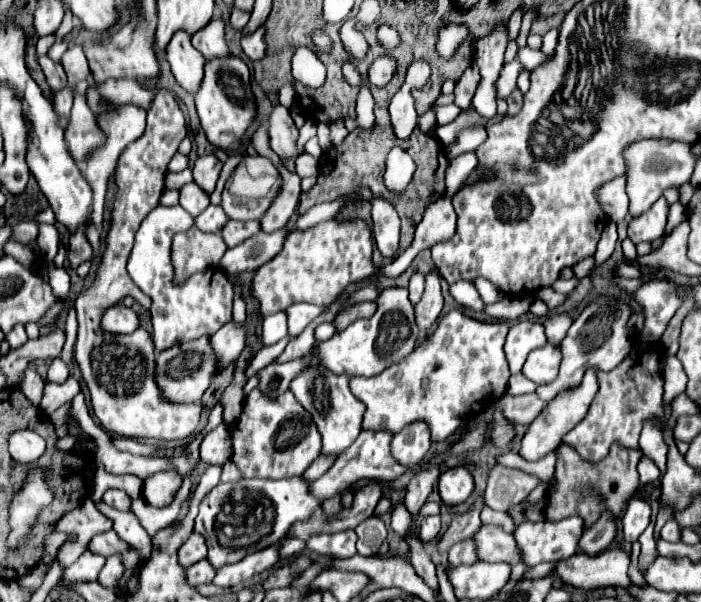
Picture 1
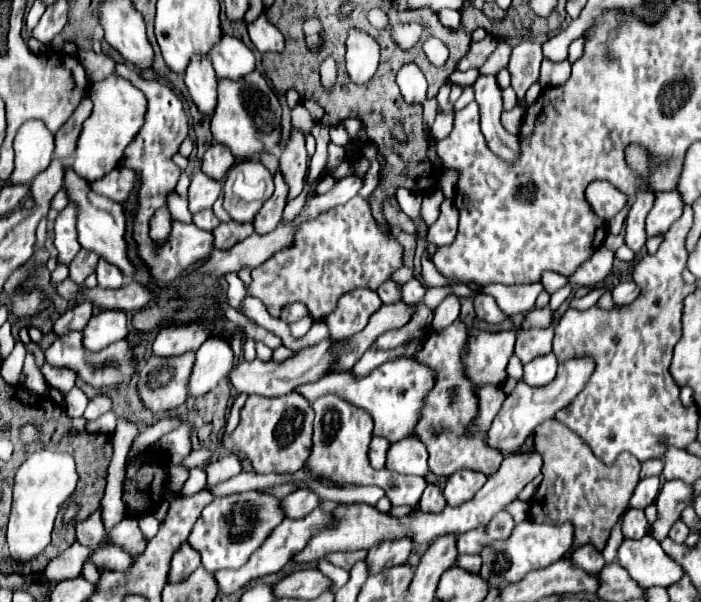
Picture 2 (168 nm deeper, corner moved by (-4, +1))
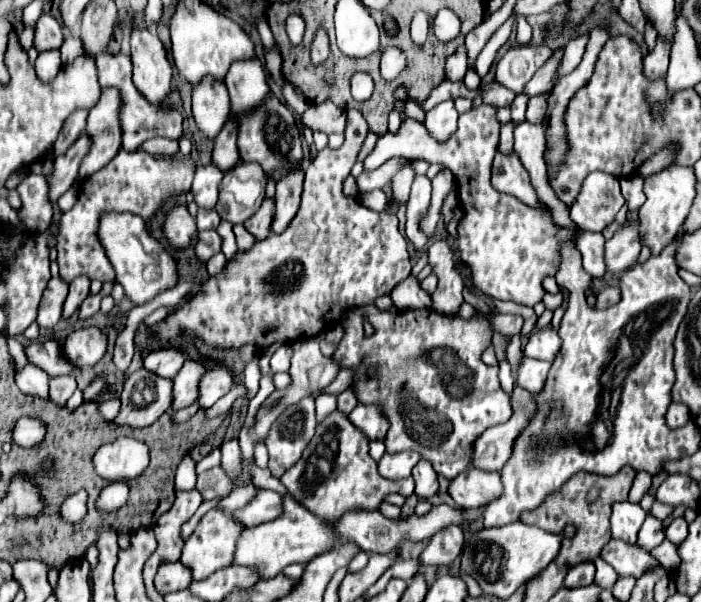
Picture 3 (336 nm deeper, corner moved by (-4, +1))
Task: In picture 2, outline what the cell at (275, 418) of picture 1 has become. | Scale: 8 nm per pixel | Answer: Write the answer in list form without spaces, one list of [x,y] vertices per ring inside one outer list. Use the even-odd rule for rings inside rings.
[[[292,392],[284,398],[248,396],[240,412],[238,428],[230,434],[224,434],[222,444],[236,458],[244,454],[256,474],[294,474],[296,470],[304,468],[312,452],[312,420],[314,410],[298,392]]]

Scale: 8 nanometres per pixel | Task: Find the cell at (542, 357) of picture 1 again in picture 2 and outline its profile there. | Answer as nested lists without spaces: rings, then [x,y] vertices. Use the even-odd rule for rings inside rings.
[[[552,352],[536,356],[532,362],[524,364],[524,382],[530,386],[546,386],[556,378],[556,368],[558,360]]]

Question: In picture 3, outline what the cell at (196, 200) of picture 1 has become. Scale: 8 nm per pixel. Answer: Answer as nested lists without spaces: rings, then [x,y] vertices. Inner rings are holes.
[[[214,164],[200,166],[196,170],[194,182],[192,182],[192,194],[200,208],[214,208],[218,200],[218,184],[222,180],[222,170]]]

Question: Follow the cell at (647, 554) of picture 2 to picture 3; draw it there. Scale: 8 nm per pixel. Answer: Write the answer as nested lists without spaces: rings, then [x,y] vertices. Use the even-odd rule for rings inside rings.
[[[610,540],[600,556],[618,572],[618,576],[634,576],[640,578],[648,566],[656,566],[658,562],[650,556],[648,550],[638,550],[636,544]]]

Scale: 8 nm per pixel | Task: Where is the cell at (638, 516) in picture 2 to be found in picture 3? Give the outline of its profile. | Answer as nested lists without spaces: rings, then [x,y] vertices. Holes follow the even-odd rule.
[[[614,502],[612,504],[612,518],[610,518],[612,538],[634,544],[644,518],[646,518],[646,512],[640,508],[640,504]]]

